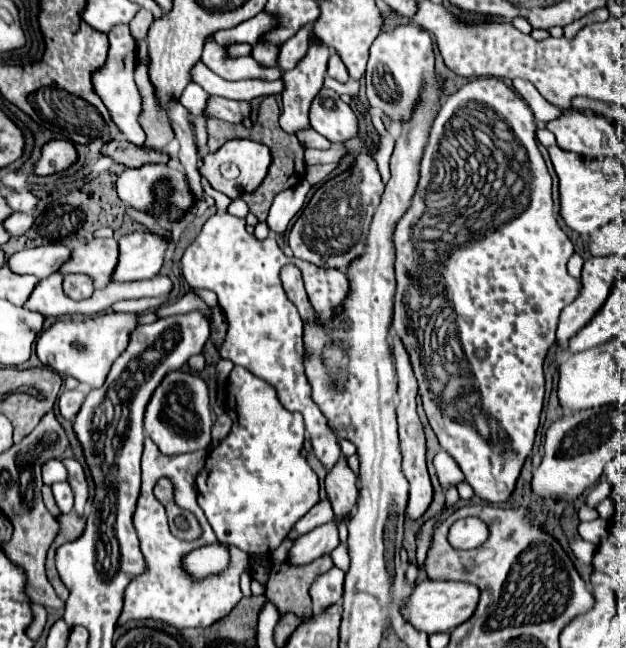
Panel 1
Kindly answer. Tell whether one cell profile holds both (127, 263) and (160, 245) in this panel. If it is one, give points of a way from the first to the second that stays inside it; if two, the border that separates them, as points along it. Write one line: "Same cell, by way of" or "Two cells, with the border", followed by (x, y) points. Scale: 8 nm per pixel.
Same cell, by way of (143, 250)

